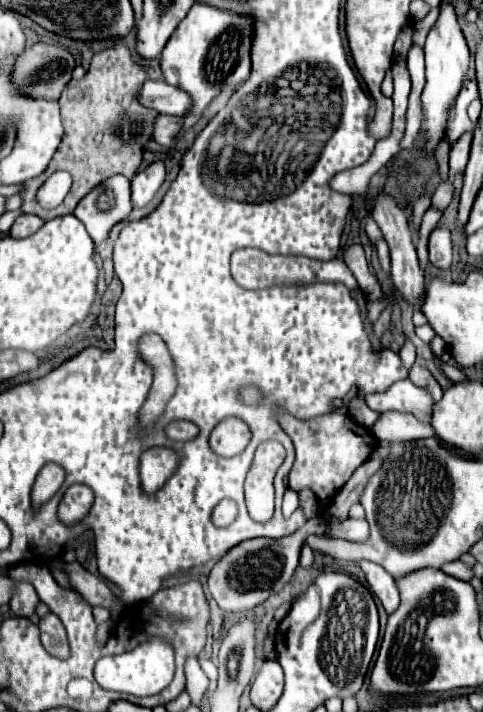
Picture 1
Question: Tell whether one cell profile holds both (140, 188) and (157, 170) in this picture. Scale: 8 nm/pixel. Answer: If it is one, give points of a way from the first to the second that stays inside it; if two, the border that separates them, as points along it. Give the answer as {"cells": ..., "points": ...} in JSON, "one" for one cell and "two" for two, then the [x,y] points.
{"cells":"one","points":[[147,184]]}

